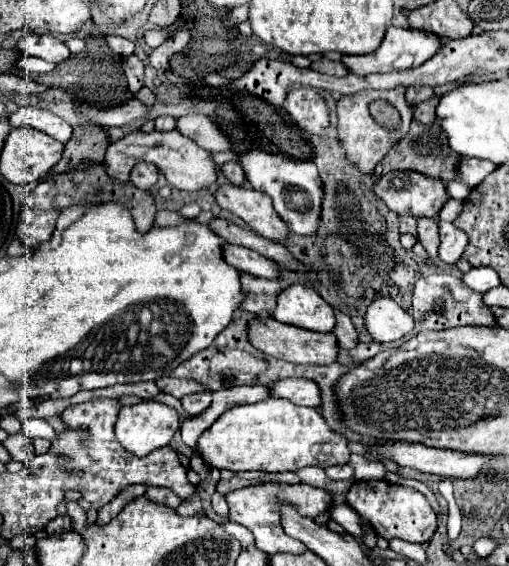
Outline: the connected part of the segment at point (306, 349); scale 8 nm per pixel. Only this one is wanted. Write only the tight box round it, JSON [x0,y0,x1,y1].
[249,318,339,364]

